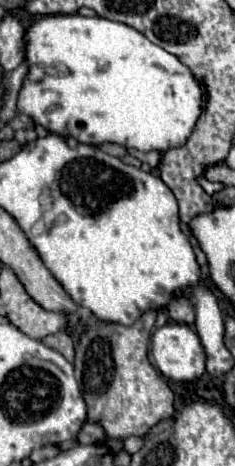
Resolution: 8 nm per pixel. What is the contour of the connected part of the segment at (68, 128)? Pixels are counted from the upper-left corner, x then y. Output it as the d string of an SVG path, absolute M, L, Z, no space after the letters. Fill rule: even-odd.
M40 16L36 22L32 22L32 24L26 28L26 62L28 62L28 74L24 76L24 82L22 82L22 90L20 90L20 98L18 98L18 112L20 112L20 114L26 114L26 116L30 116L30 118L34 118L36 124L40 124L40 126L44 126L46 130L50 130L50 132L62 136L64 140L76 140L76 142L82 142L82 144L114 142L114 144L120 144L120 146L126 146L126 148L144 150L144 152L148 152L148 150L162 150L162 152L166 152L168 148L174 148L174 146L184 144L186 138L190 136L190 132L192 132L192 128L194 128L194 124L196 124L200 112L204 110L204 88L202 88L202 84L198 84L198 80L192 76L192 72L190 72L176 56L172 56L172 54L168 54L166 50L162 50L160 46L152 44L144 34L136 32L136 34L134 34L134 40L136 40L136 46L134 46L134 60L128 60L128 62L132 62L132 64L122 64L122 62L114 64L114 62L112 62L112 64L108 64L108 66L104 68L104 72L100 72L100 74L92 74L92 76L72 76L66 68L54 70L54 68L42 66L42 16Z

